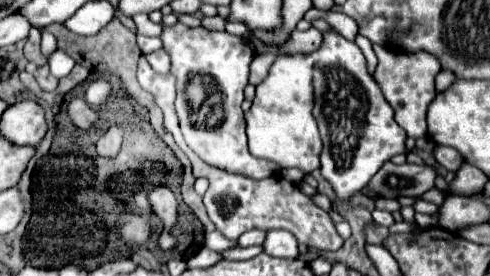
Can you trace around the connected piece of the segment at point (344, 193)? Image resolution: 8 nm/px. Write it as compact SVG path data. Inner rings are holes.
M325 32L323 36L321 48L311 54L315 60L313 116L323 140L321 176L333 186L339 202L351 202L385 160L395 154L405 154L407 134L395 122L393 108L367 72L367 62L359 46L335 32Z

